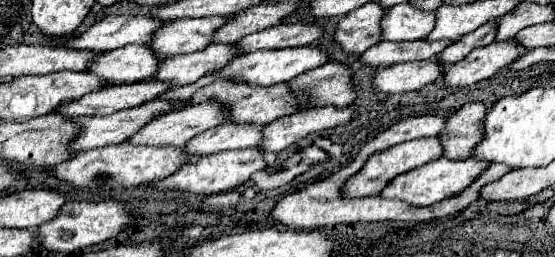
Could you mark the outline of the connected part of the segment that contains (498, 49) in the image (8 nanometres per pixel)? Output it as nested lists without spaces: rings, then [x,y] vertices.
[[[513,40],[493,42],[485,48],[473,50],[467,58],[463,58],[461,62],[457,62],[453,66],[447,66],[443,70],[441,86],[461,88],[461,86],[469,86],[469,84],[475,84],[479,80],[491,78],[497,70],[509,66],[523,52],[525,50]]]

